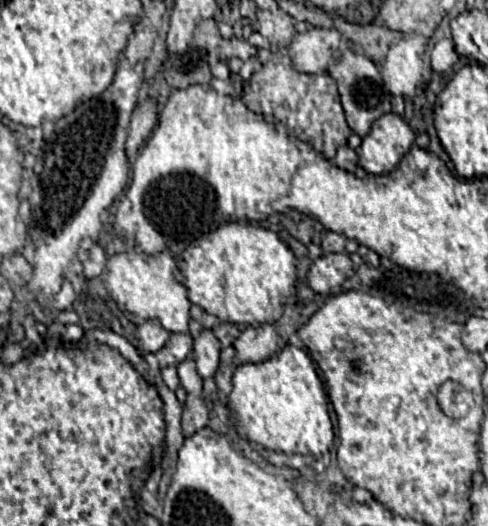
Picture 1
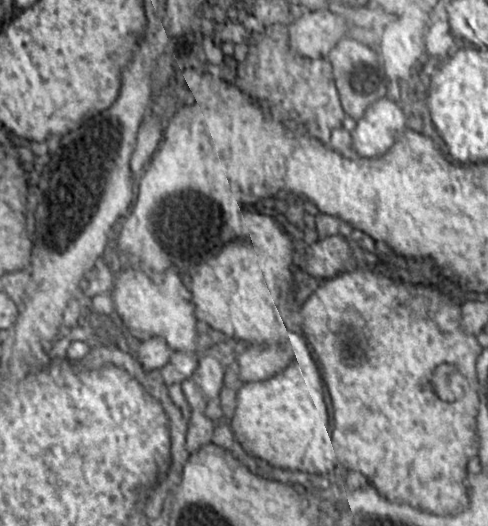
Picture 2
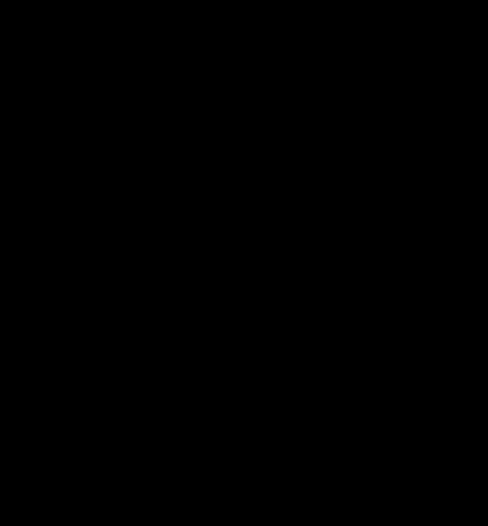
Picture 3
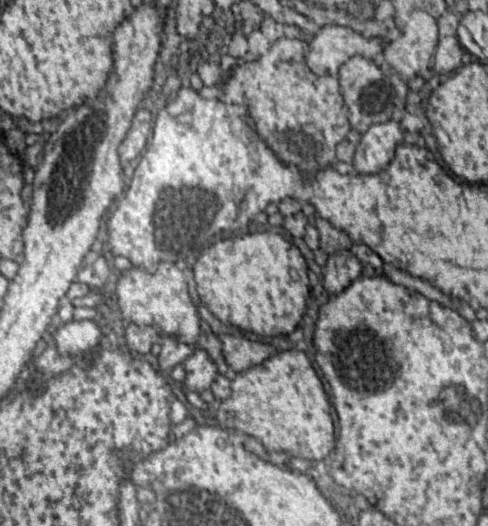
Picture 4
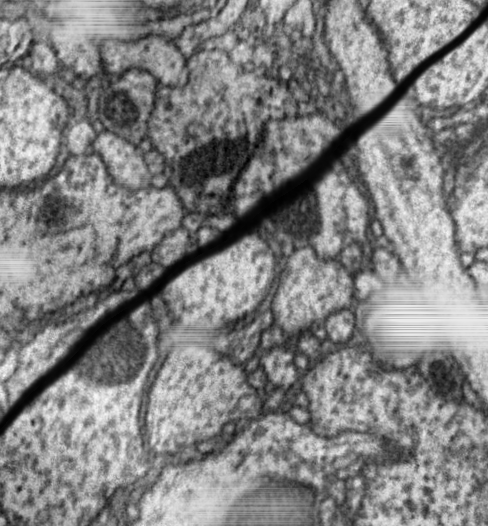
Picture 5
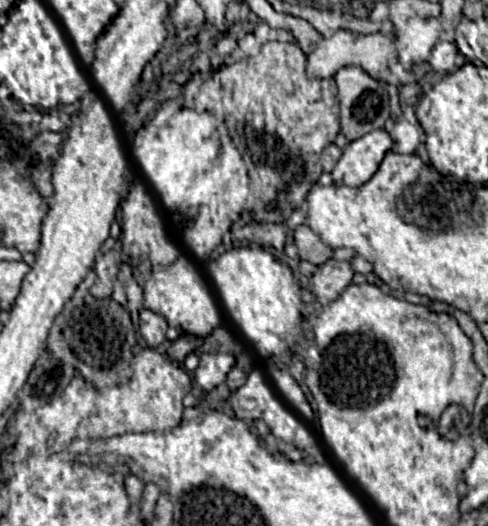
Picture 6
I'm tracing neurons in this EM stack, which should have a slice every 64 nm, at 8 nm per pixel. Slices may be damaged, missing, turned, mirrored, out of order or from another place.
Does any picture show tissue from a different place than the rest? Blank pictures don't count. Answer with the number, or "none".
none

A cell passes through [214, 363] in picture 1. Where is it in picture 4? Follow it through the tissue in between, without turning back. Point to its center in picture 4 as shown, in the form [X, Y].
[199, 373]

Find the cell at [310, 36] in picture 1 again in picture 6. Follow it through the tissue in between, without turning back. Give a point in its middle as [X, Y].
[376, 53]

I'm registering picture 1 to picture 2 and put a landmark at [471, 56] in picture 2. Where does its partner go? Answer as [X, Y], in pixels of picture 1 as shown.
[476, 72]

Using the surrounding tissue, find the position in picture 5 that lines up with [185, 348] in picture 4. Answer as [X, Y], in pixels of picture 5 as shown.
[291, 336]

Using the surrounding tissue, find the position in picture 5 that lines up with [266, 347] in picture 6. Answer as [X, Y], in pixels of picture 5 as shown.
[193, 324]

